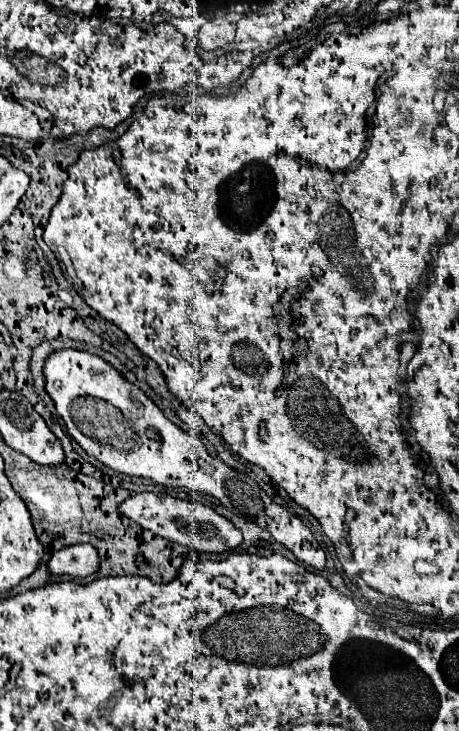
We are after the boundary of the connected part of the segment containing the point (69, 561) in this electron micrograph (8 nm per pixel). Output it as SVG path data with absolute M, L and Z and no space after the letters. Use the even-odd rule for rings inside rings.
M77 543L55 551L47 563L49 573L69 575L69 577L87 577L99 569L99 553L89 543Z

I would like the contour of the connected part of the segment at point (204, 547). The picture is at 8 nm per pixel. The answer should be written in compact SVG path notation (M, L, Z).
M137 493L121 503L121 513L139 523L143 529L153 531L159 537L175 541L185 547L193 547L205 553L223 553L239 547L243 543L241 531L223 515L195 501L175 499L171 495L155 495L155 493Z

